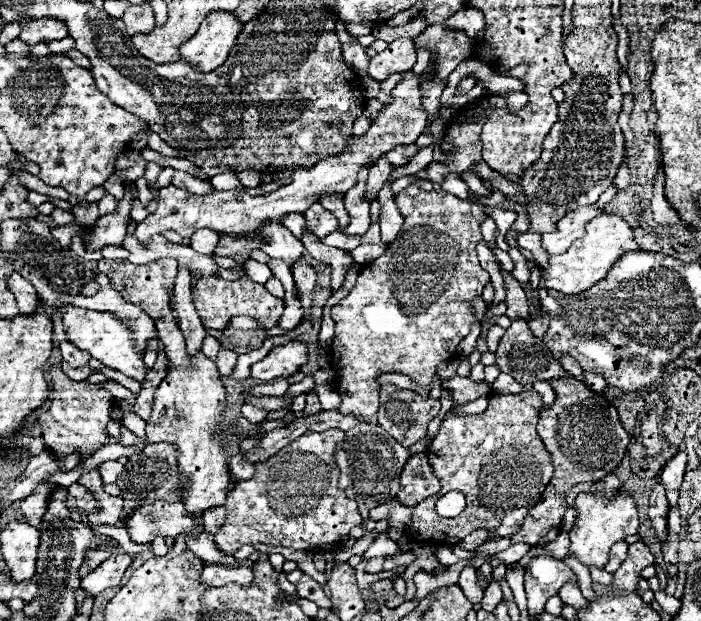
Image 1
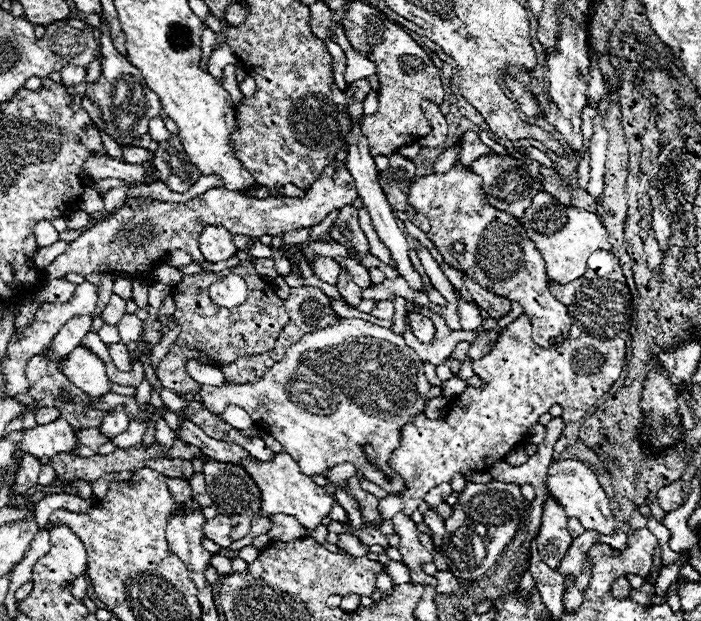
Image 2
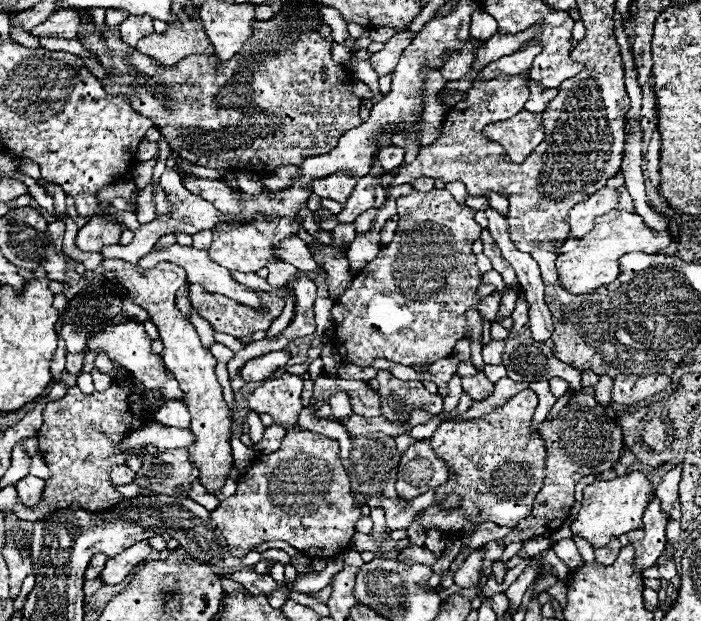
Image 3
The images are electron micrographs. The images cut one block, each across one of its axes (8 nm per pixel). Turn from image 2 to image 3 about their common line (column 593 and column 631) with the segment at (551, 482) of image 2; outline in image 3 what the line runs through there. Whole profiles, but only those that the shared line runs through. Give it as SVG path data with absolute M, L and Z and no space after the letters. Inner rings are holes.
M632 470L614 480L596 480L584 490L584 500L580 502L580 514L572 524L572 532L584 536L592 546L604 546L612 536L628 534L642 526L642 514L646 506L652 502L654 490L652 482L642 470Z

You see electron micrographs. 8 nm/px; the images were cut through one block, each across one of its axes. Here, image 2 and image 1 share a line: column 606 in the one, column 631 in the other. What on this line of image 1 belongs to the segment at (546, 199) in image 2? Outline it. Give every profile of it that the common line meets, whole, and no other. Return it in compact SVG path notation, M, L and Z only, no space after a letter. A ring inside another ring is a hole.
M600 214L592 222L586 224L586 234L568 248L568 252L560 256L552 256L548 260L548 266L542 272L542 284L548 290L556 290L562 294L580 294L588 288L592 288L596 282L604 280L608 270L614 266L616 260L620 260L622 254L630 250L638 250L638 244L632 240L630 226L620 218L612 214Z

